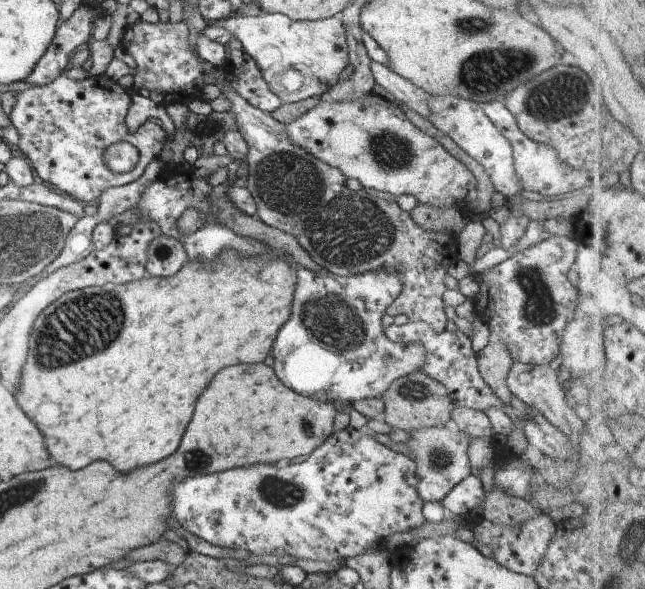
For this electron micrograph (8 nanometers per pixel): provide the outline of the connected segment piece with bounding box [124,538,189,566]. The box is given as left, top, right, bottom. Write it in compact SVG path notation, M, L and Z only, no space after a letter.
M160 539L158 542L134 548L124 558L134 561L164 560L166 563L178 566L186 559L189 551L186 552L178 544L167 539Z

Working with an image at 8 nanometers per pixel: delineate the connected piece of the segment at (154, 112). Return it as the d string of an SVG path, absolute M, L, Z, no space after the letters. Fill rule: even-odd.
M134 94L131 96L132 102L126 114L126 127L132 132L135 132L141 125L149 119L160 119L160 124L165 129L167 139L174 139L177 130L174 122L168 116L166 108L159 106L151 98L146 98L141 94Z

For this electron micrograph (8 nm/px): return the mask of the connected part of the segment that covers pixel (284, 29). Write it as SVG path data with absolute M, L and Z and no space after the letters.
M238 13L214 21L212 24L227 28L242 43L243 51L257 62L270 90L282 102L297 103L330 92L331 88L339 82L340 72L349 64L349 48L340 16L315 21L297 21L282 13L263 13L260 16L244 16Z

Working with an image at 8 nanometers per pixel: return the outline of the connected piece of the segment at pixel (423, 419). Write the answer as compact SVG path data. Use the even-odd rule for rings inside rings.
M423 370L396 379L382 396L384 418L393 429L414 432L426 427L452 425L453 400L447 388L430 378Z

